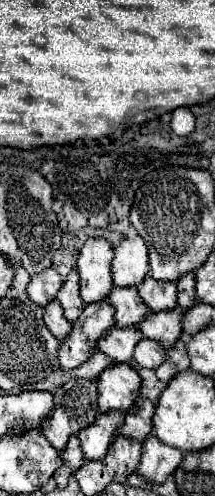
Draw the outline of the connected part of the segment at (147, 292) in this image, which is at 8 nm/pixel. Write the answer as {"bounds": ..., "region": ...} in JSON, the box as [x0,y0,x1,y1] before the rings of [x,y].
{"bounds":[138,276,178,312],"region":[[[146,276],[142,280],[142,286],[138,286],[138,292],[144,300],[144,304],[150,308],[150,312],[160,310],[174,310],[178,306],[176,302],[176,284],[166,280],[154,280]]]}

